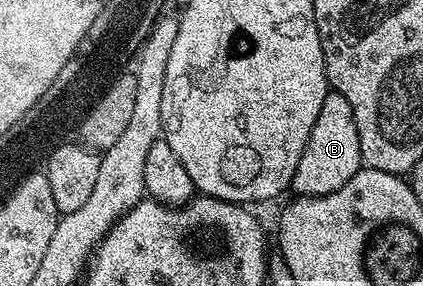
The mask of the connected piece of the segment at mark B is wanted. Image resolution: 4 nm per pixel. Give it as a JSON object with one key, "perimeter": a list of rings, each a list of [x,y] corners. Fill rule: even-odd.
{"perimeter":[[[334,89],[328,90],[325,102],[321,105],[321,113],[317,113],[317,122],[313,124],[313,133],[309,133],[309,141],[305,145],[305,153],[301,153],[301,161],[297,161],[295,175],[291,178],[290,190],[299,197],[312,195],[328,195],[349,177],[361,170],[361,141],[357,137],[357,121],[353,117],[353,105],[341,97]]]}

